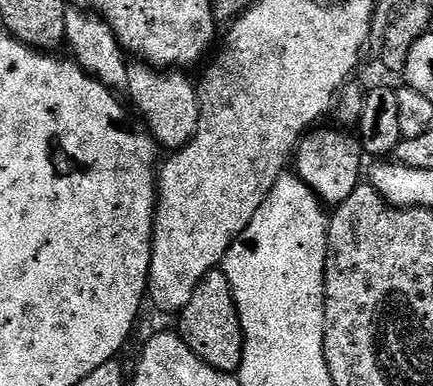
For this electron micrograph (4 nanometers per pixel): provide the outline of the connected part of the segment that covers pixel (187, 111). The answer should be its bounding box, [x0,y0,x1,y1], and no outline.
[126,63,199,151]

